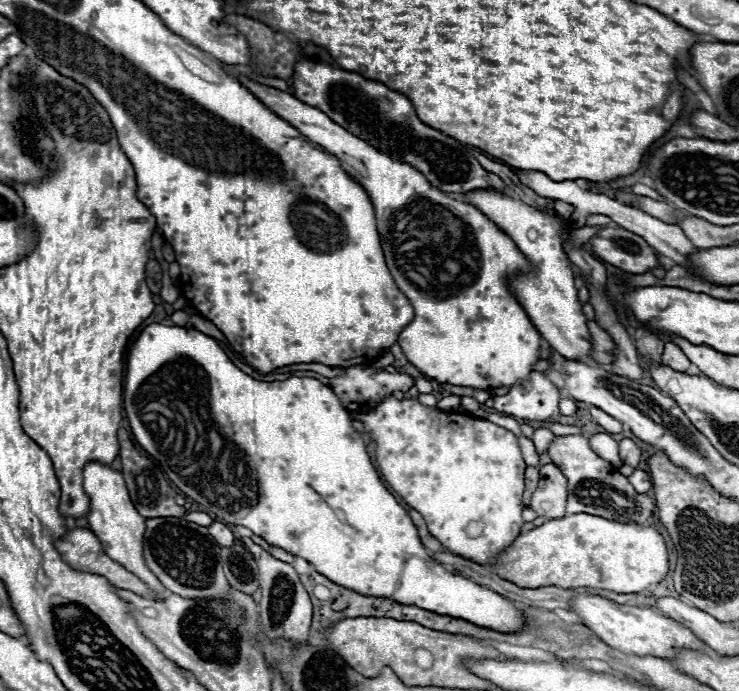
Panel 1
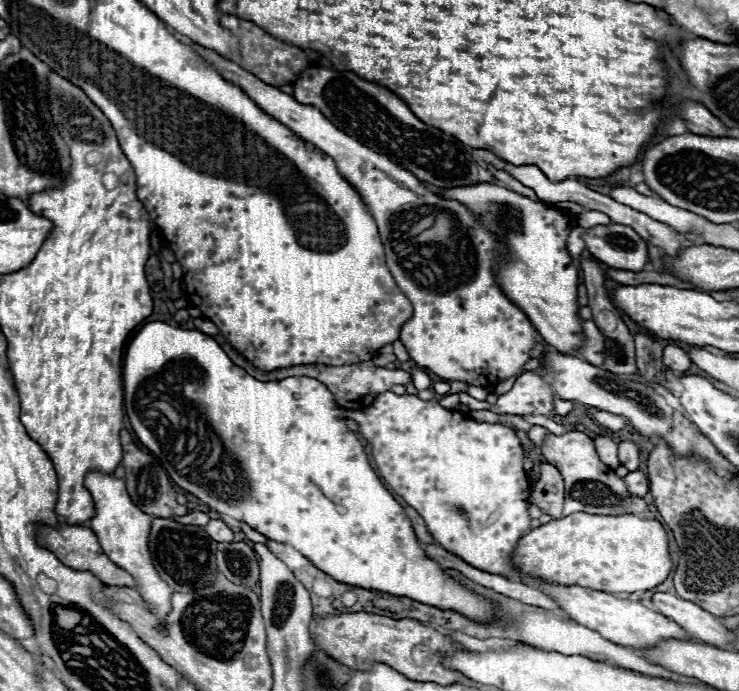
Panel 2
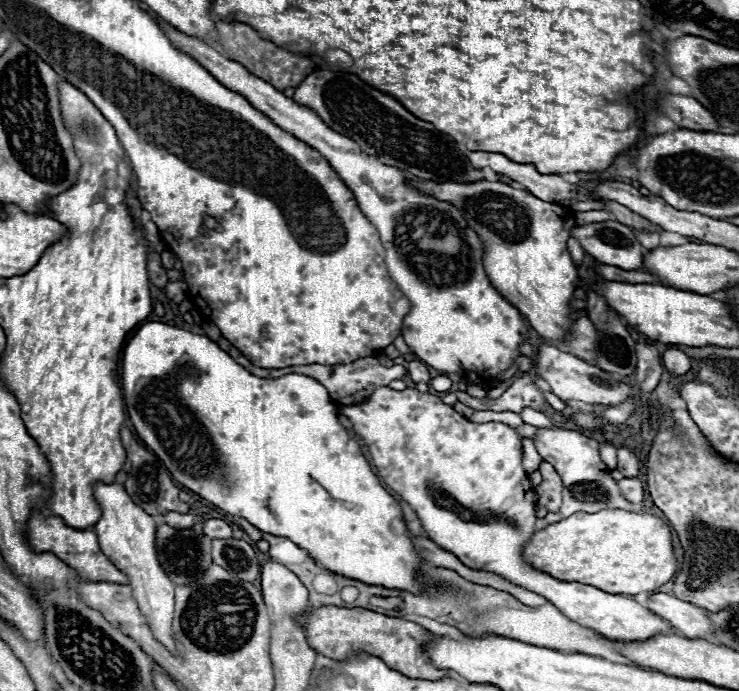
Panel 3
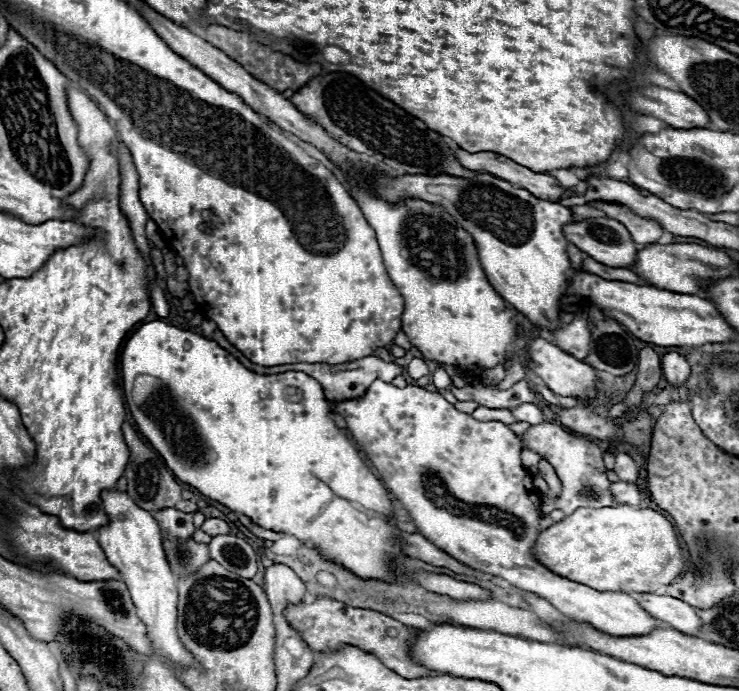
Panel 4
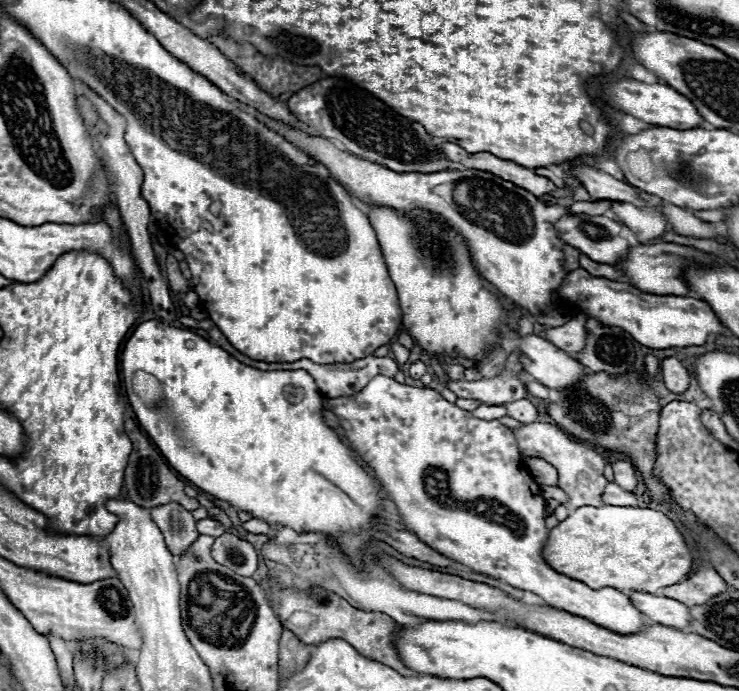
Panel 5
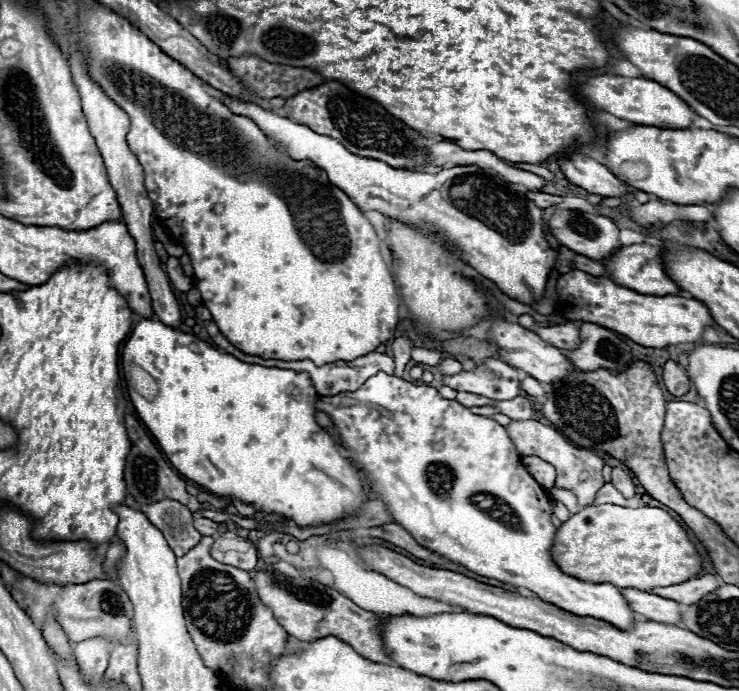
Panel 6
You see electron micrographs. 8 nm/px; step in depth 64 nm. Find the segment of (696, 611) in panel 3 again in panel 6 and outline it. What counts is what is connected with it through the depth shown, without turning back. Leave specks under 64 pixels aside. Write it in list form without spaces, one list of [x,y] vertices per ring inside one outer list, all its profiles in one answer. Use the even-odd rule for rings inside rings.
[[[622,588],[620,594],[626,598],[628,606],[642,614],[646,620],[660,620],[664,624],[680,624],[680,604],[674,600],[666,600],[662,596],[642,592],[636,588]]]

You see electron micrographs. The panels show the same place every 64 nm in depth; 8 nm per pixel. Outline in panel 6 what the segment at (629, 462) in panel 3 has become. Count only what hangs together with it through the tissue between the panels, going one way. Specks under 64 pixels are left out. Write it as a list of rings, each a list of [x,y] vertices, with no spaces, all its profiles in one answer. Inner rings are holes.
[[[614,468],[614,470],[612,470],[612,486],[614,486],[624,498],[632,498],[632,496],[634,496],[632,476],[628,476],[628,472],[622,470],[622,468]]]

